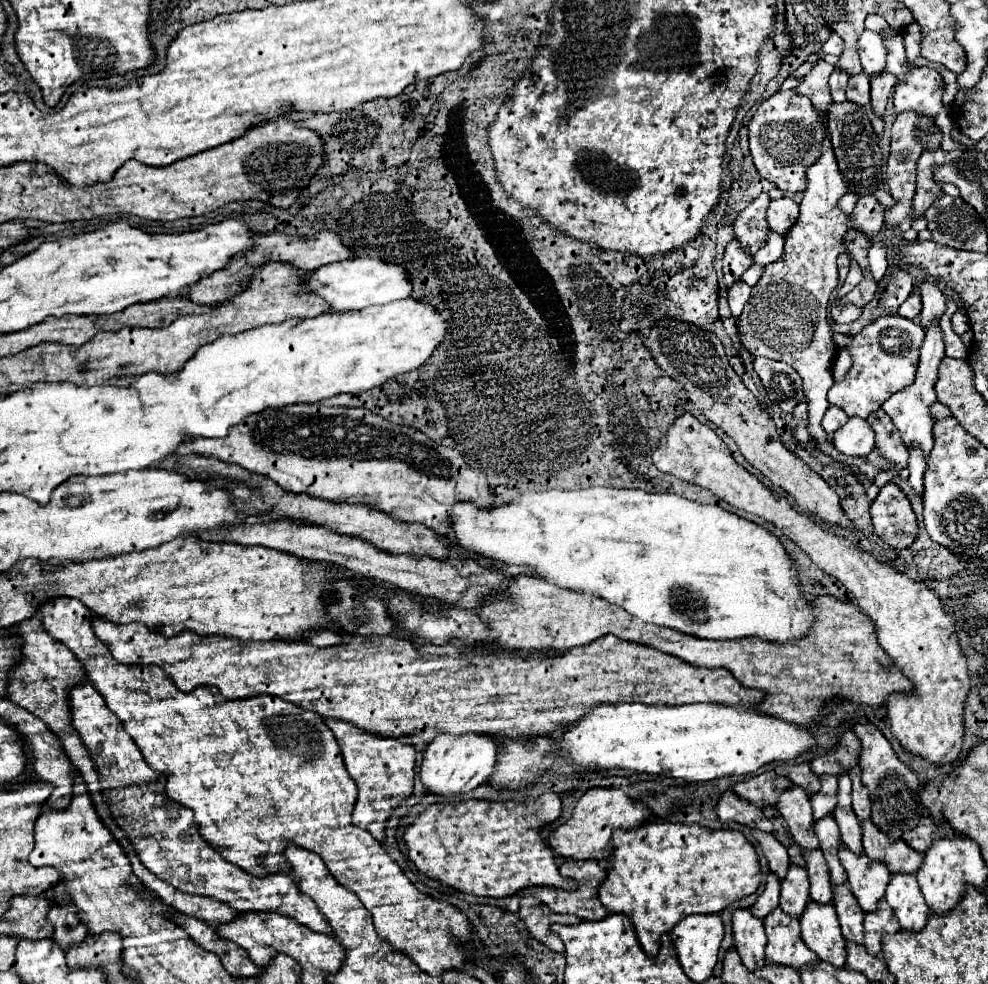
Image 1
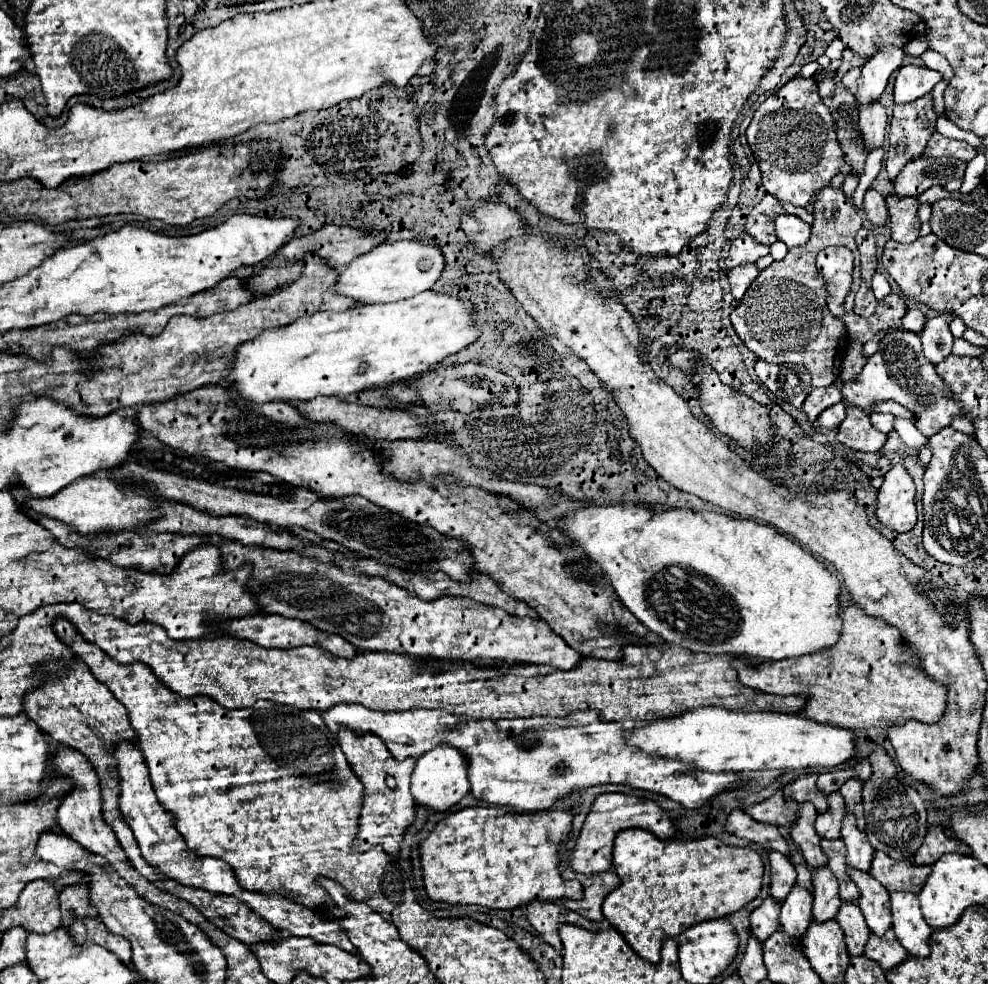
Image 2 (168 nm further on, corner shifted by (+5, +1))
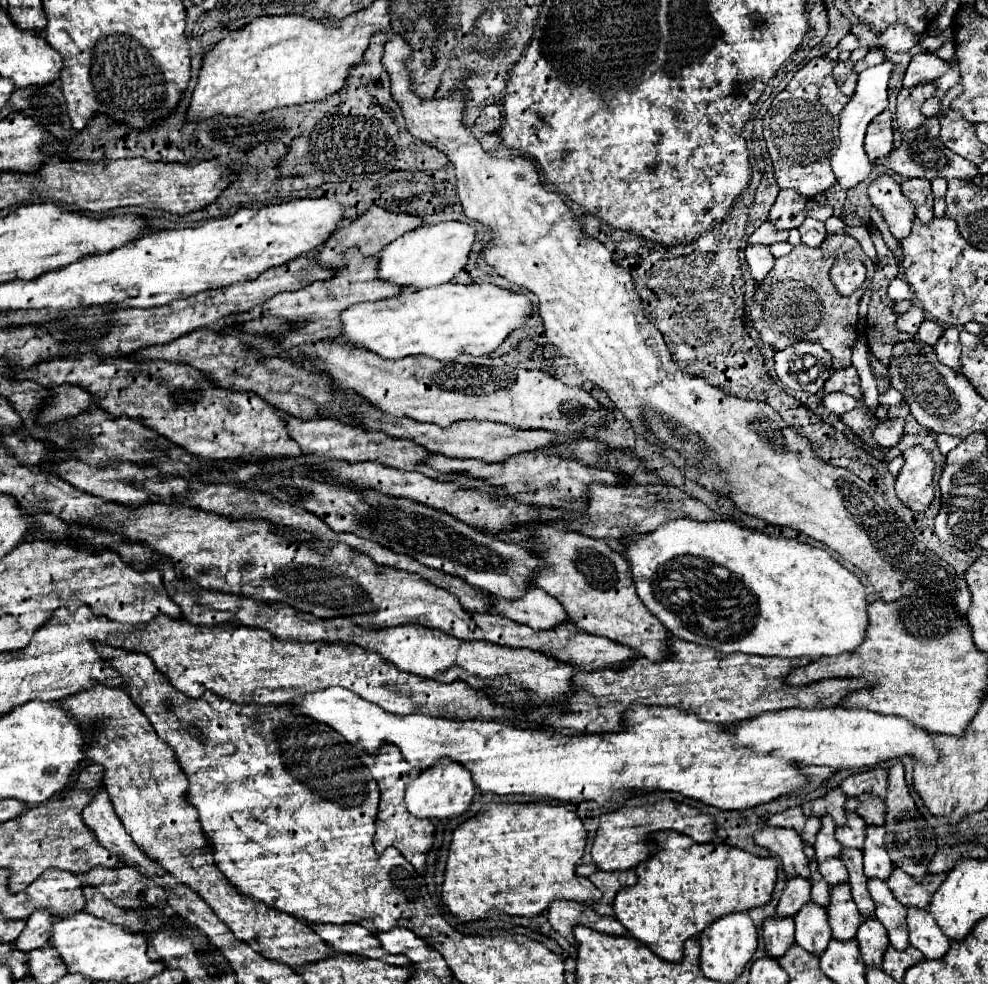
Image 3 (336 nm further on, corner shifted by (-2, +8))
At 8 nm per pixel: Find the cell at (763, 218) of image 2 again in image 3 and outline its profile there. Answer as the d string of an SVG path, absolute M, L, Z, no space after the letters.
M781 190L769 212L769 220L779 230L791 230L799 228L805 218L817 218L825 222L833 216L833 212L833 204L817 204L813 198L807 198L797 190Z

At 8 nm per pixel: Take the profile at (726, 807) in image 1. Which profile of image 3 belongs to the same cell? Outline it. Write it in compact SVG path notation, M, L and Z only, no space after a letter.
M767 828L755 834L755 844L773 852L787 874L787 878L801 876L809 880L809 860L803 852L803 840L791 828Z

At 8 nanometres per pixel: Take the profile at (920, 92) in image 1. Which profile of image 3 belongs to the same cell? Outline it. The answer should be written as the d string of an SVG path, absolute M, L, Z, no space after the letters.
M927 52L917 54L909 62L909 68L907 68L905 78L903 78L903 86L911 88L911 86L917 86L921 82L935 80L947 68L949 68L949 64L945 60L941 60L941 58L937 58L935 54L927 54Z

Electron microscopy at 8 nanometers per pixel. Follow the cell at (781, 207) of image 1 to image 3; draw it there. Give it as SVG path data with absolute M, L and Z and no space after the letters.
M807 218L801 226L799 226L799 232L801 232L801 242L809 248L817 248L823 244L825 236L827 236L827 230L825 230L825 224L815 220L815 218Z

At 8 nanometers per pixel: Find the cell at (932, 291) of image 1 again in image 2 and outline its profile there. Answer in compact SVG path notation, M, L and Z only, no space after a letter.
M944 315L928 317L924 329L920 333L924 355L932 363L940 363L940 359L948 357L952 351L952 333L948 329L948 319Z

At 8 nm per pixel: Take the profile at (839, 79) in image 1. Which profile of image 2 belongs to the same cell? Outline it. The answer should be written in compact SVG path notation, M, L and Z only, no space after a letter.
M844 51L844 55L842 55L842 65L838 67L838 71L836 71L836 75L834 75L834 83L836 85L840 85L842 83L842 77L844 77L844 73L846 71L850 71L852 67L860 67L862 63L864 63L866 59L860 59L860 57L856 57L856 55L852 55L852 51Z

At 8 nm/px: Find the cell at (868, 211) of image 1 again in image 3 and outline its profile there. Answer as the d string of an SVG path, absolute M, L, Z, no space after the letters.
M877 176L869 184L869 200L879 210L895 238L905 238L915 220L915 206L903 196L901 186L893 176Z

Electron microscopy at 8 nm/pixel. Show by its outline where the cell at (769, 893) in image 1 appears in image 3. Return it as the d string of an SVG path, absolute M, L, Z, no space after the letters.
M769 918L763 924L763 940L765 940L765 948L767 948L767 956L779 960L781 956L785 956L785 952L795 944L793 940L795 928L793 928L793 918Z

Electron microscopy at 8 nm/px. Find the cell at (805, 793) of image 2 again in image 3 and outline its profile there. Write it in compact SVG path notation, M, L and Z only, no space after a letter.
M835 788L831 792L827 792L823 798L807 802L805 808L807 808L807 814L811 814L811 816L821 818L821 816L829 814L829 816L833 816L837 826L845 826L845 810L843 810L845 800L847 800L847 796L839 788Z

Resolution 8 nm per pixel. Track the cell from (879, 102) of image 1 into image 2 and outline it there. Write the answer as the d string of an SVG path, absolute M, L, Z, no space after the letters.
M870 101L860 105L860 133L866 149L882 145L886 135L886 109L880 101Z

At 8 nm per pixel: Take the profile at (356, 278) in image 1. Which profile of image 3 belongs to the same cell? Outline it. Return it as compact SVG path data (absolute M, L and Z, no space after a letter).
M441 222L435 226L421 226L411 230L383 248L379 258L381 278L405 288L427 288L451 282L465 268L475 234L475 226L467 222Z

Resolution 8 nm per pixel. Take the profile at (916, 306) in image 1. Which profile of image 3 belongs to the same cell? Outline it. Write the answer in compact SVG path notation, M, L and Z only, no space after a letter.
M925 320L925 322L921 324L921 328L919 328L917 338L919 338L923 344L927 344L927 346L935 346L937 340L941 338L941 334L943 334L941 324L937 324L937 322L933 322L933 320Z

